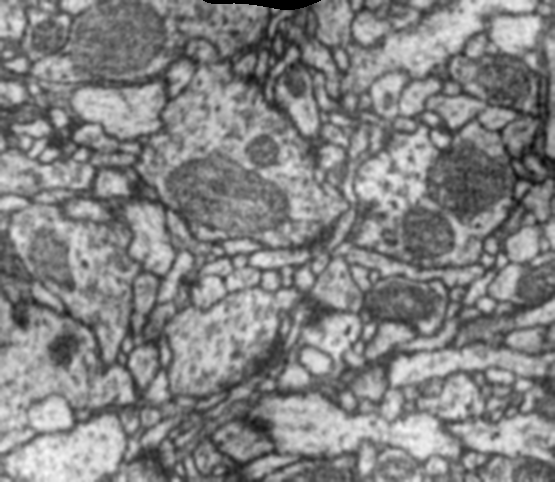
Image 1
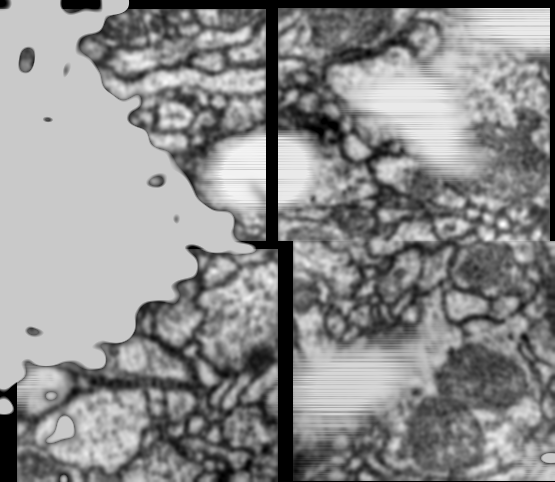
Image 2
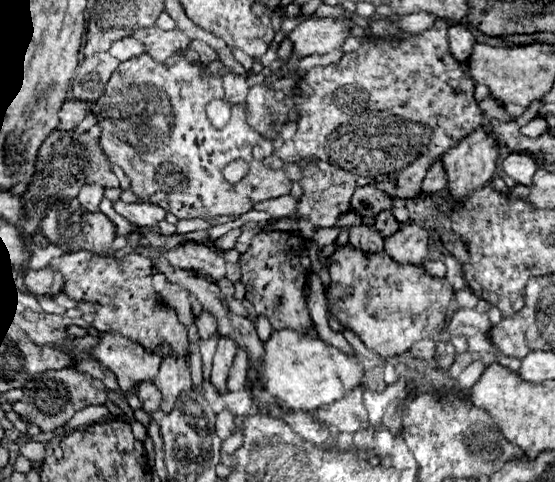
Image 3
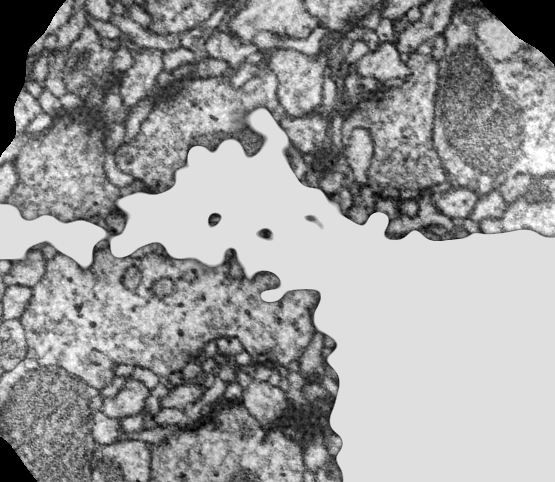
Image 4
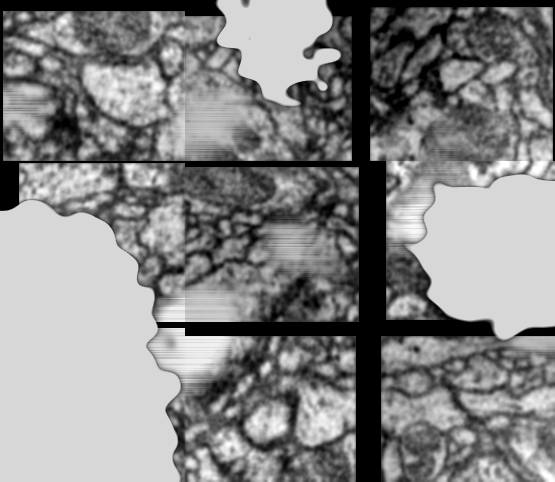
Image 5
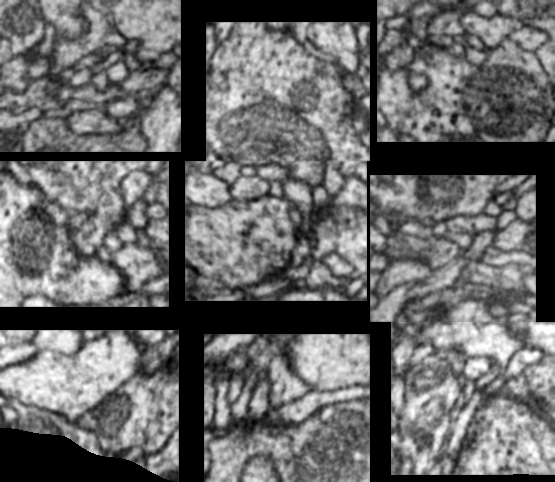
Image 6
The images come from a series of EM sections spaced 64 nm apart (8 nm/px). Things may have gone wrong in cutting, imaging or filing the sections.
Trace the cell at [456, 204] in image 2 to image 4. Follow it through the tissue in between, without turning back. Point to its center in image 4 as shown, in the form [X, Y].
[307, 134]

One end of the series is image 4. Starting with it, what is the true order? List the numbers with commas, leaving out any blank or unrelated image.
4, 3, 6, 1, 5, 2

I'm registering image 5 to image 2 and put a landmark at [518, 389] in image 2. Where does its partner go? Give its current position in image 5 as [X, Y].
[496, 145]

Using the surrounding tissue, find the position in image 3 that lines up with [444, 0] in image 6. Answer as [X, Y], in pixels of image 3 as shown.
[199, 20]

